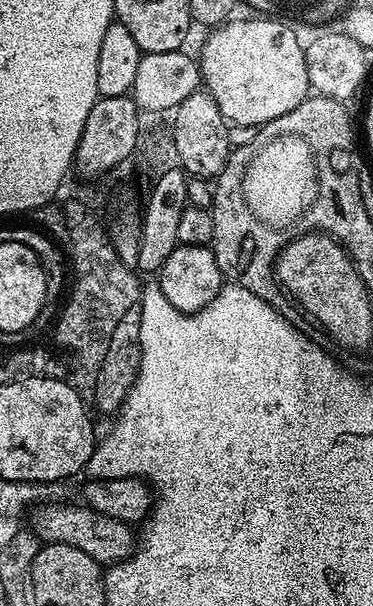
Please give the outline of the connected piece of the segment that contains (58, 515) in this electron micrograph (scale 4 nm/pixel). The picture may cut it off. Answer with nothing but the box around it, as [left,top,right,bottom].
[30,504,138,564]

